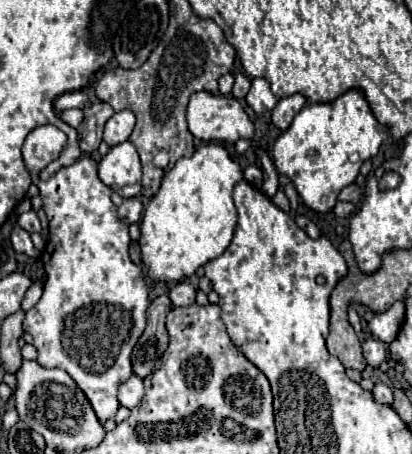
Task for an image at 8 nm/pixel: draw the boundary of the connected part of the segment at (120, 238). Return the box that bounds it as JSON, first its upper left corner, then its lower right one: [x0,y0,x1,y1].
[22,124,146,422]

